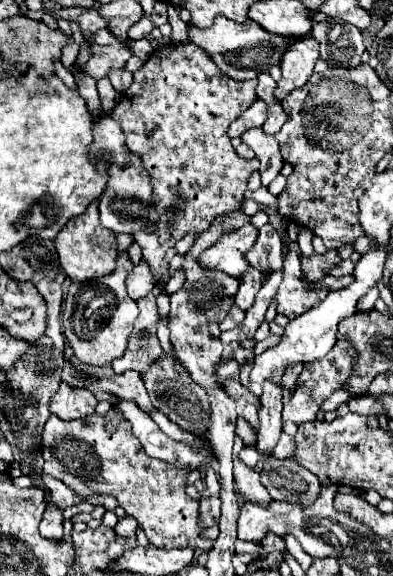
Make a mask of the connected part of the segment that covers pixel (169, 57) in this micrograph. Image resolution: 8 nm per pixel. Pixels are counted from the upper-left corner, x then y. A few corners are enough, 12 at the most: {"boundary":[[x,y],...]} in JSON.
{"boundary":[[163,44],[111,116],[151,172],[165,252],[243,202],[257,160],[227,126],[255,100],[195,44]]}

